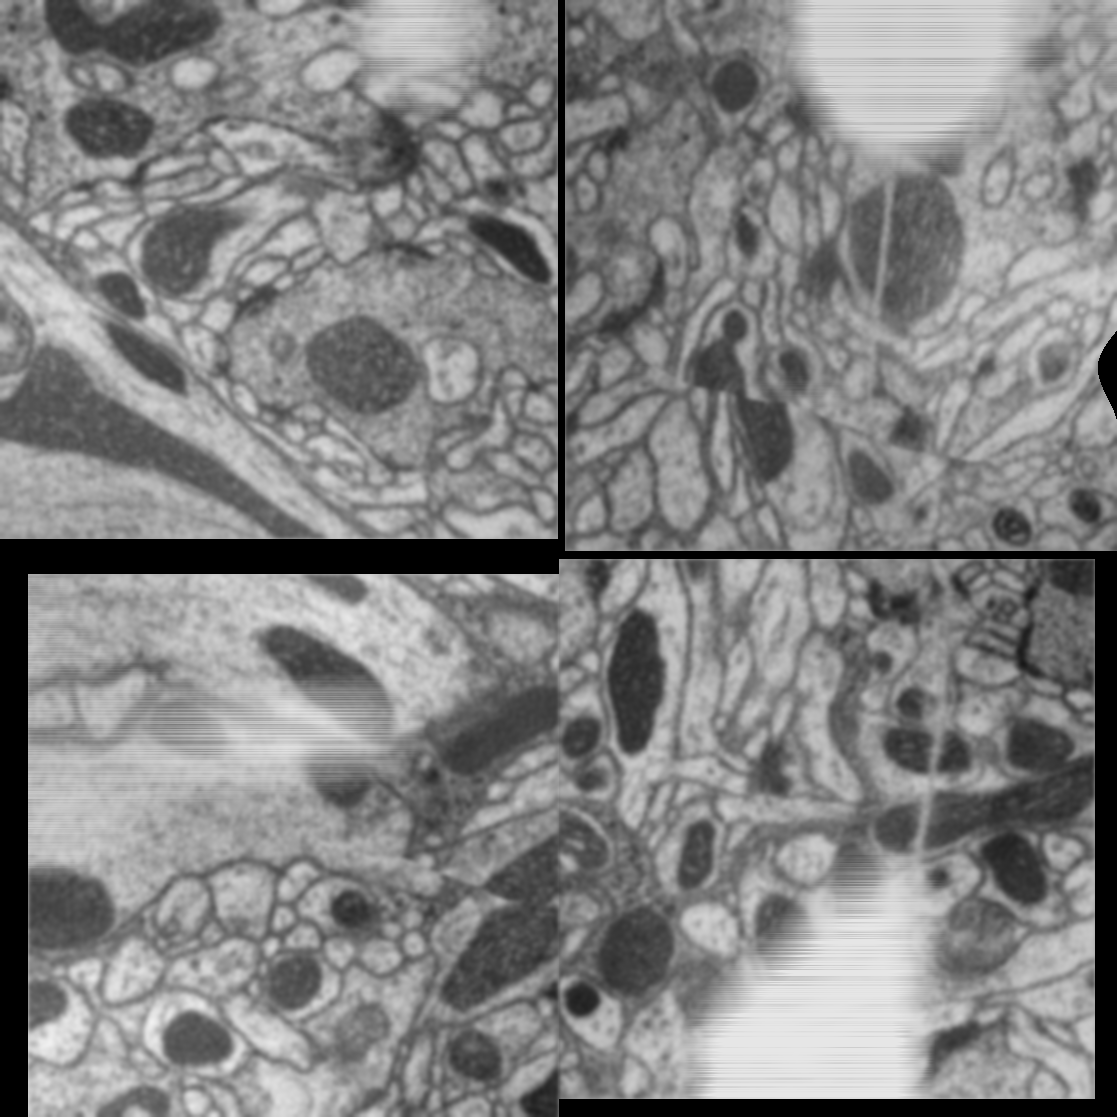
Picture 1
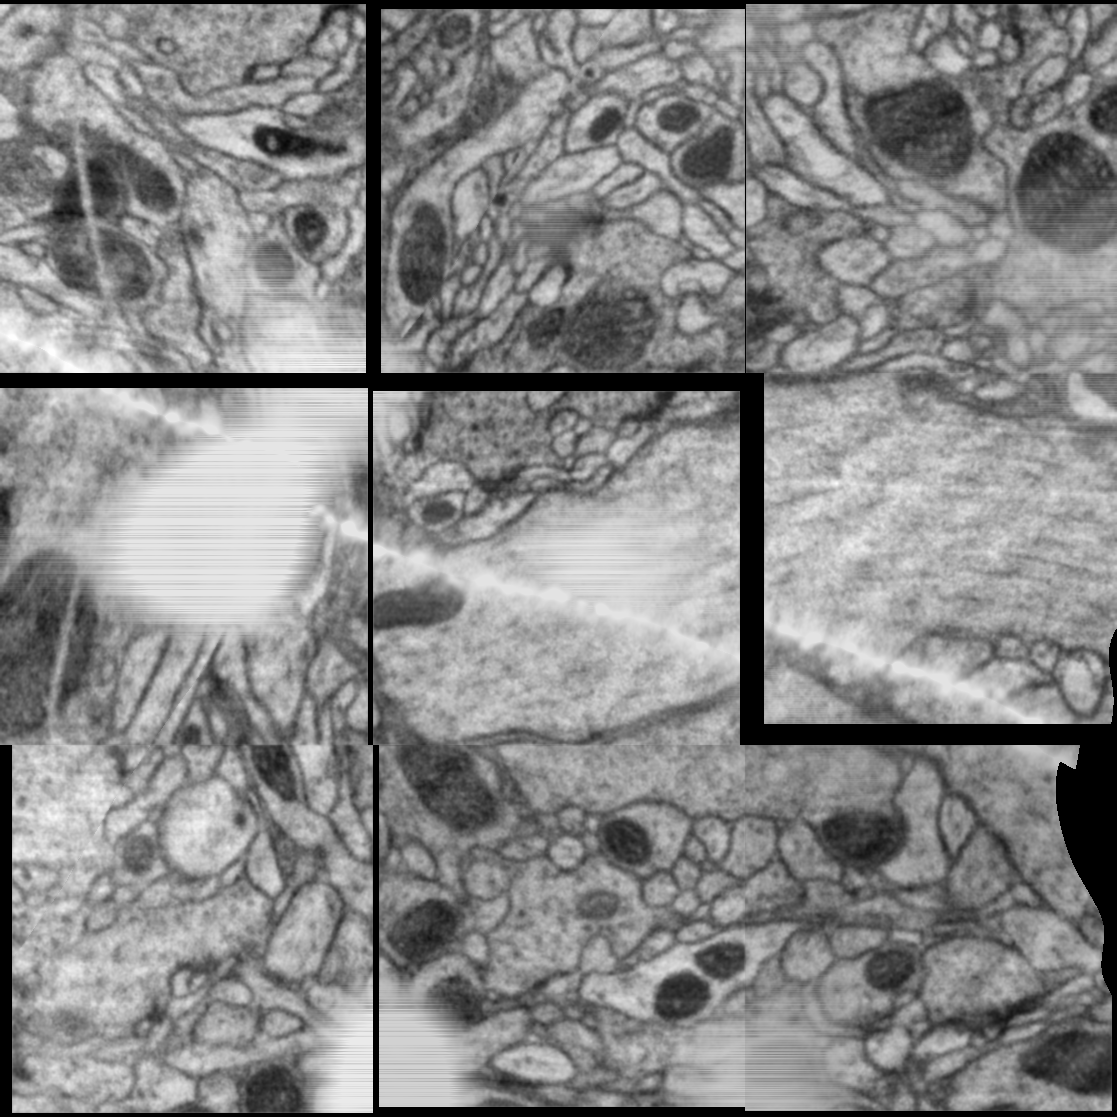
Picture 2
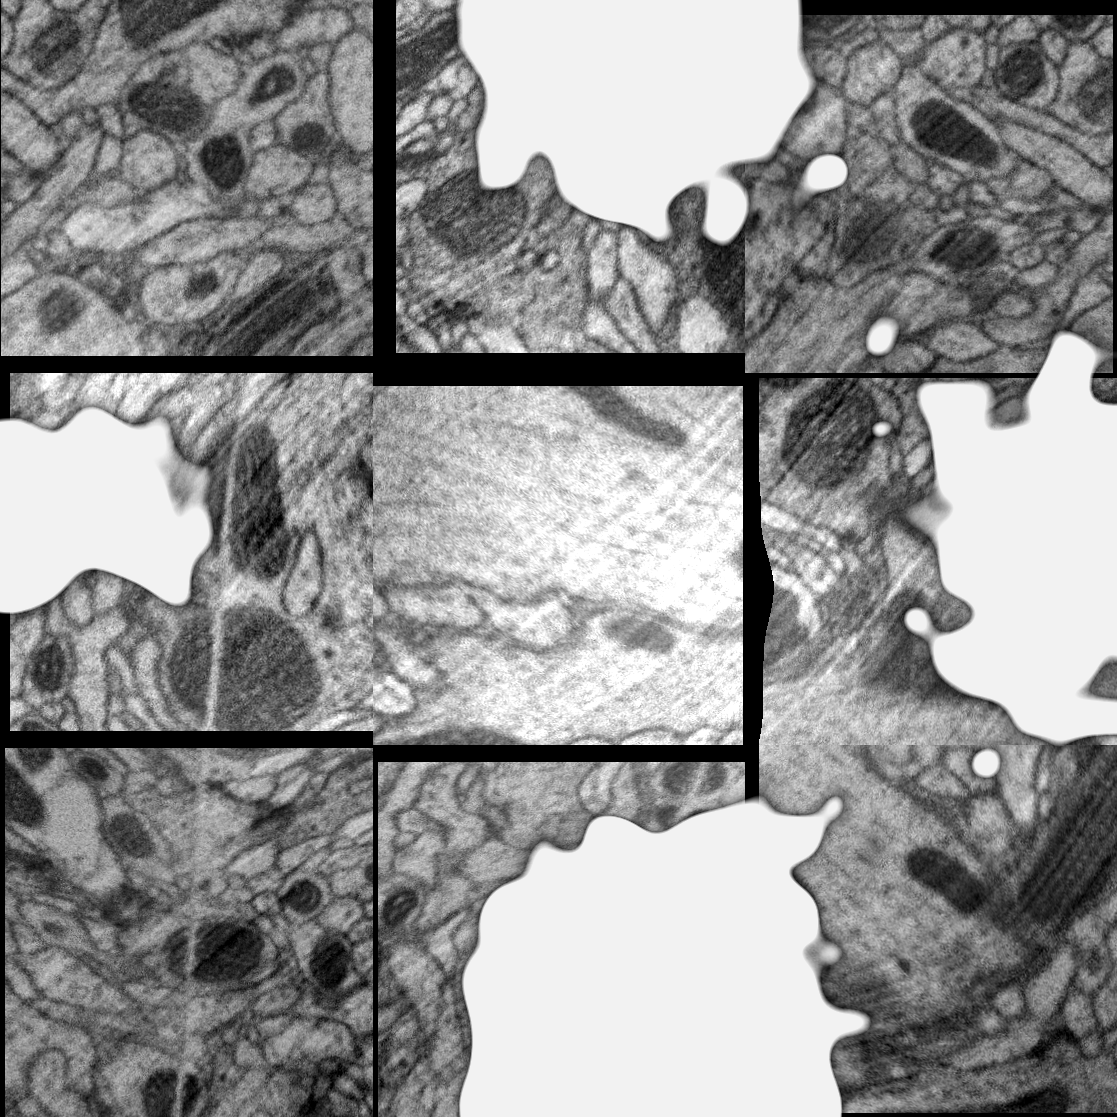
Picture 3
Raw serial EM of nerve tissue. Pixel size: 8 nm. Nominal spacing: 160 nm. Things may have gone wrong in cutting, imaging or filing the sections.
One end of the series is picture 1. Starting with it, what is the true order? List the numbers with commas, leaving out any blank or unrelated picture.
1, 3, 2

